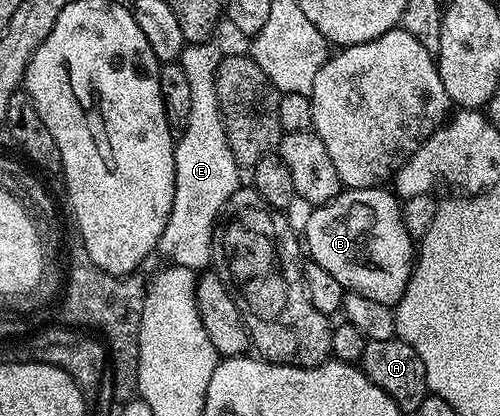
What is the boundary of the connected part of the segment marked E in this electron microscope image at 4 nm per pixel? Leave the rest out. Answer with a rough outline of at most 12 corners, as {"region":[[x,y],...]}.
{"region":[[215,41],[185,45],[190,120],[158,247],[211,267],[216,217],[242,186],[218,108]]}

